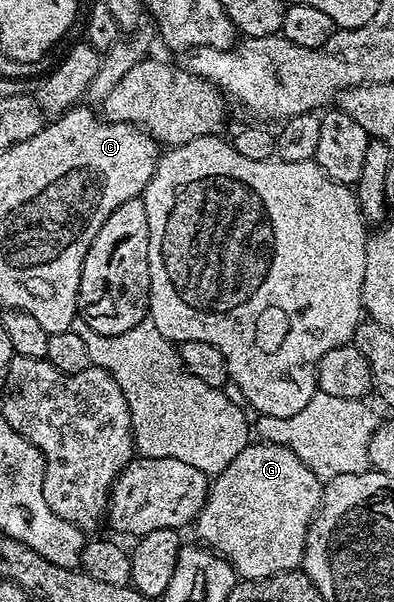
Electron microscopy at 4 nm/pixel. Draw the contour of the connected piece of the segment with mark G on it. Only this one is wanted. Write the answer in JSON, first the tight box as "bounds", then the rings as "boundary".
{"bounds":[196,443,323,579],"boundary":[[[251,443],[244,447],[244,451],[240,451],[240,455],[236,455],[236,459],[232,459],[232,463],[228,463],[228,467],[224,467],[224,471],[217,474],[210,481],[210,490],[206,496],[206,502],[201,511],[198,512],[196,518],[196,526],[198,525],[197,540],[201,544],[211,548],[215,553],[233,567],[234,572],[242,579],[264,579],[264,575],[276,575],[276,571],[284,571],[285,569],[297,569],[302,563],[302,551],[306,546],[306,536],[308,535],[308,527],[314,522],[314,516],[318,514],[318,508],[322,502],[322,486],[323,482],[304,464],[295,453],[288,447],[283,445],[267,445],[265,443]]]}

